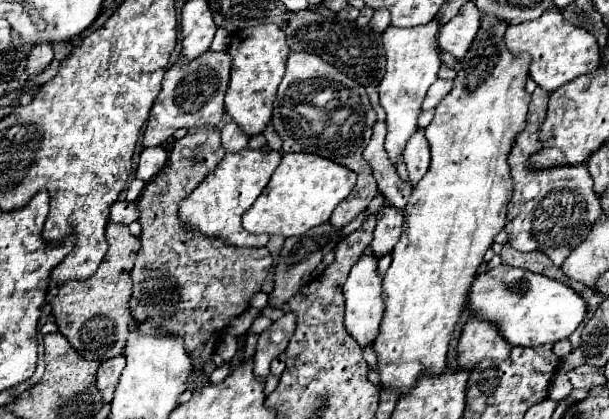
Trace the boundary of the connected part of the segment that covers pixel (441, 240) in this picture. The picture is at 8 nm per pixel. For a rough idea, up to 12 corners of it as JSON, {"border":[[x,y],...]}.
{"border":[[481,18],[425,128],[373,346],[401,394],[445,368],[513,196],[531,56]]}

